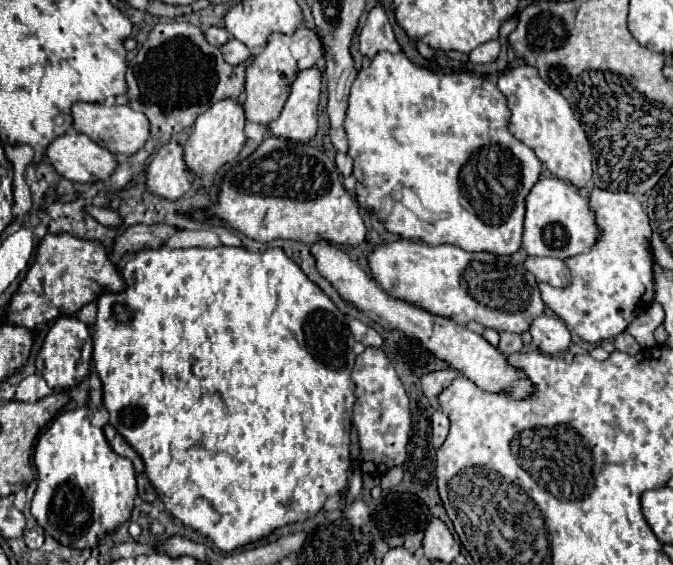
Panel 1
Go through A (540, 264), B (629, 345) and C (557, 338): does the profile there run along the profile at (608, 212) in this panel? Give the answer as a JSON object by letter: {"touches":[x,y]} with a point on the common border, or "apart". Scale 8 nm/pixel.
{"A":{"touches":[559,286]},"B":{"touches":[619,334]},"C":{"touches":[561,319]}}

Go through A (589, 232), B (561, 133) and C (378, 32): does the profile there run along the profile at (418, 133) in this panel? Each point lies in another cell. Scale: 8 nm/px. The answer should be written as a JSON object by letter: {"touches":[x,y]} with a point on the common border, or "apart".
{"A":{"touches":[524,212]},"B":{"touches":[511,132]},"C":{"touches":[385,51]}}

